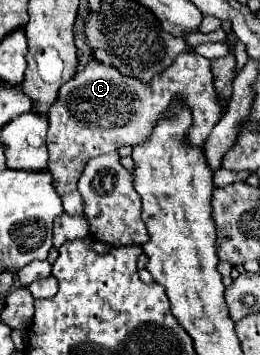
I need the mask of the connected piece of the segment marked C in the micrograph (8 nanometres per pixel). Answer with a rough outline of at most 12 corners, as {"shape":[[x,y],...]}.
{"shape":[[210,59],[148,83],[92,61],[48,111],[48,169],[68,215],[88,159],[144,143],[174,99],[204,145],[226,107]]}

